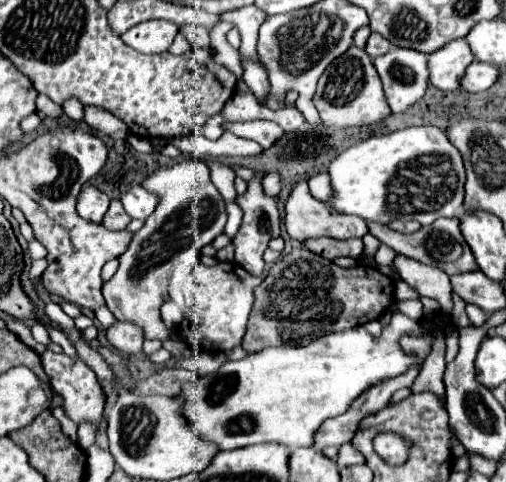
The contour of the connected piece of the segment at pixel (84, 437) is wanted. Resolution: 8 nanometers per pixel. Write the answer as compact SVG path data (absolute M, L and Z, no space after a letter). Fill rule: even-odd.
M82 422L78 426L78 444L80 448L88 448L96 442L96 436L98 436L98 426L94 422Z

